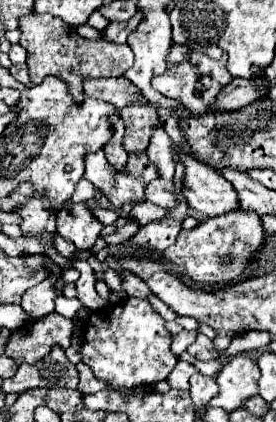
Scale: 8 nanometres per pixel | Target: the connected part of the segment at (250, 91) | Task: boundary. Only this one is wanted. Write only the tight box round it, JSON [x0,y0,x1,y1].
[214,77,258,111]

